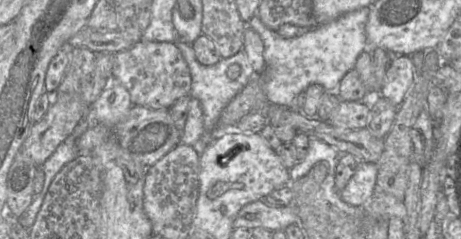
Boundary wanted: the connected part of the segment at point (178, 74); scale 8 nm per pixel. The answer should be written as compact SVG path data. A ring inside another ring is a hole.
M139 41L130 49L114 53L112 76L112 80L118 81L128 90L133 106L139 105L151 109L170 109L179 98L190 95L190 71L175 43Z

